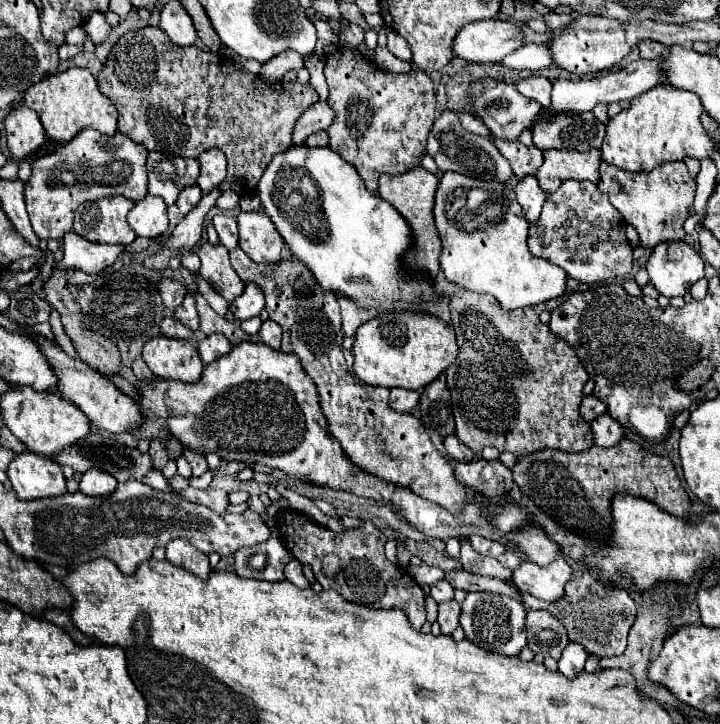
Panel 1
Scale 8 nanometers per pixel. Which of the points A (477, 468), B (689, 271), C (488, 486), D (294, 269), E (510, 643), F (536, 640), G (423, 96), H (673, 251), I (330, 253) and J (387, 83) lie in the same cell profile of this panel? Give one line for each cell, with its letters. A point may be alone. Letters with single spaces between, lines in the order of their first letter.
A C
B H
D
E
F
G J
I

